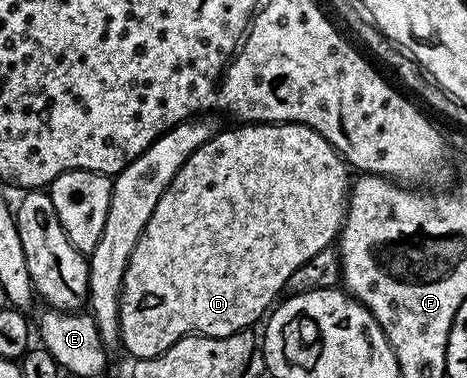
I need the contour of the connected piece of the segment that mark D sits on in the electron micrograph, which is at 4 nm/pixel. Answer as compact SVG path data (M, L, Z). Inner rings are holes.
M243 123L243 124L240 124L240 125L239 125L239 126L238 126L238 127L231 127L231 128L235 128L235 129L227 129L227 130L225 130L225 131L224 131L224 133L223 133L223 130L222 130L222 131L219 131L219 132L216 132L216 134L215 134L215 136L213 136L213 137L211 137L211 138L209 138L209 139L208 139L208 140L207 140L207 142L206 142L206 143L204 143L204 144L203 144L203 145L202 145L202 146L201 146L201 147L200 147L200 148L199 148L199 149L198 149L198 150L197 150L197 151L193 151L193 155L189 155L189 159L188 159L188 160L187 160L187 161L186 161L186 162L185 162L185 163L184 163L184 164L183 164L183 166L182 166L182 167L181 167L181 171L177 171L177 175L176 175L176 176L175 176L175 178L174 178L174 179L173 179L173 183L169 183L169 187L168 187L168 188L167 188L167 190L166 190L166 191L165 191L165 195L161 195L161 203L157 203L157 207L153 207L153 215L149 215L149 223L145 223L145 231L144 231L144 232L143 232L143 234L142 234L142 235L141 235L141 239L137 239L137 247L133 247L133 255L132 255L132 256L131 256L131 258L130 258L130 259L129 259L129 267L125 267L125 279L124 279L124 280L123 280L123 290L122 290L122 291L121 291L121 299L120 299L120 300L119 300L119 340L120 340L120 342L121 342L121 345L122 345L122 348L124 348L124 347L125 347L125 348L127 348L127 349L128 349L128 351L129 351L129 352L131 352L131 353L132 353L132 355L133 355L133 356L132 356L132 358L135 358L135 359L138 359L138 358L145 358L145 357L155 357L155 356L161 356L161 355L162 355L162 353L163 353L163 352L165 352L165 351L169 351L169 349L170 349L170 348L171 348L171 347L173 347L173 345L174 345L174 344L175 344L175 343L177 343L177 341L178 341L178 340L180 340L180 339L181 339L181 338L183 338L183 337L187 337L187 336L189 336L189 335L191 335L191 334L199 334L199 335L201 335L201 336L207 336L207 337L223 337L223 336L229 336L229 335L233 335L233 334L234 334L234 333L237 333L237 332L241 332L241 330L242 330L242 329L250 329L250 328L252 328L252 326L254 326L254 325L255 325L255 323L254 323L254 321L259 321L259 320L260 320L260 321L259 321L259 322L262 322L262 321L263 321L263 320L264 320L264 317L265 317L265 314L266 314L266 313L267 313L267 312L268 312L268 310L270 310L270 309L271 309L271 308L272 308L272 306L274 306L274 305L275 305L275 304L276 304L276 302L278 302L278 301L279 301L279 300L280 300L280 297L281 297L281 294L282 294L282 293L283 293L283 292L284 292L284 290L286 290L286 288L287 288L287 280L288 280L288 279L289 279L289 277L290 277L290 276L291 276L291 275L293 275L293 273L294 273L294 272L295 272L295 271L297 271L297 269L298 269L298 268L299 268L299 267L301 267L301 265L302 265L302 264L304 264L304 263L306 263L306 261L307 261L307 260L309 260L309 259L312 259L312 258L313 258L313 257L314 257L314 256L315 256L315 255L317 255L317 253L318 253L318 252L319 252L319 251L321 251L321 250L322 250L322 249L323 249L323 248L329 248L329 247L331 247L331 246L332 246L332 245L333 245L333 242L334 242L334 241L335 241L335 240L336 240L336 238L338 238L338 235L339 235L339 230L340 230L340 229L342 229L342 228L343 228L343 221L344 221L344 220L345 220L345 218L347 218L347 198L348 198L348 196L349 196L349 194L350 194L350 192L351 192L351 186L352 186L352 184L353 184L353 173L352 173L352 170L351 170L351 169L350 169L350 168L349 168L349 166L348 166L348 164L347 164L347 162L346 162L346 161L344 161L344 159L343 159L343 156L341 156L341 154L340 154L340 153L338 153L338 151L337 151L337 150L335 150L335 148L334 148L334 147L332 147L332 145L330 145L330 144L329 144L329 143L328 143L328 141L327 141L327 140L326 140L326 139L325 139L325 138L323 138L323 137L322 137L322 136L321 136L321 135L317 135L317 131L313 131L313 130L312 130L312 129L310 129L310 128L309 128L309 127L305 127L305 126L304 126L304 125L281 125L281 124L278 124L278 123Z

